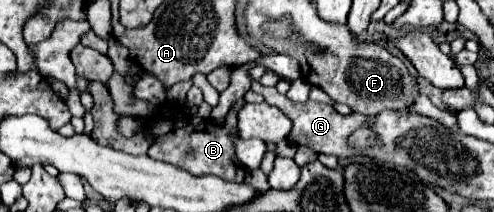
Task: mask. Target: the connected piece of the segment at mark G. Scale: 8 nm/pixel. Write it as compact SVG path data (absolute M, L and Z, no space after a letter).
M258 80L252 82L252 90L258 92L258 94L262 94L268 104L274 104L274 106L282 108L284 114L294 122L292 132L290 132L290 138L288 138L292 144L296 144L296 146L302 144L302 146L308 146L310 150L314 150L316 154L324 152L324 154L332 154L332 156L336 156L336 158L352 158L352 156L360 154L360 150L348 148L346 140L348 140L348 136L350 136L354 130L358 130L358 128L366 122L366 116L362 116L362 114L342 116L342 114L338 114L332 106L328 106L328 104L318 104L318 102L312 102L312 100L308 100L308 102L304 102L304 104L292 102L292 100L288 100L286 96L278 94L276 88L268 88L268 86L260 84Z

